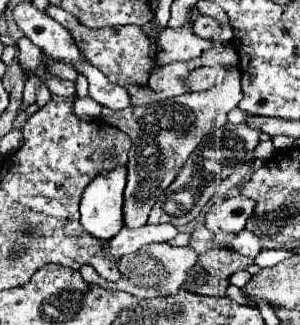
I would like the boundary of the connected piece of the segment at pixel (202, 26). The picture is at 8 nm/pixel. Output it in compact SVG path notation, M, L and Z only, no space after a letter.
M198 16L196 22L194 22L194 30L202 38L214 38L220 30L220 24L210 16Z

